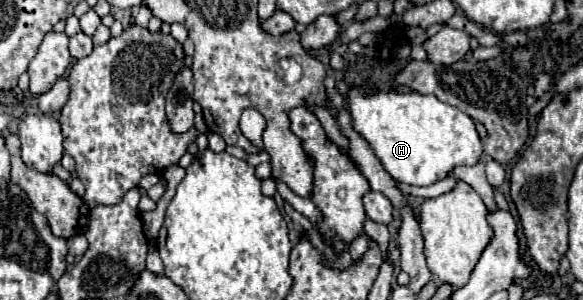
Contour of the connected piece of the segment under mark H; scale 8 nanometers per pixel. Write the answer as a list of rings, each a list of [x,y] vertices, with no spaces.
[[[349,86],[347,108],[353,130],[361,134],[379,158],[383,168],[403,184],[429,186],[451,172],[455,166],[471,166],[483,156],[483,146],[475,122],[461,110],[439,102],[433,94],[377,90]]]

